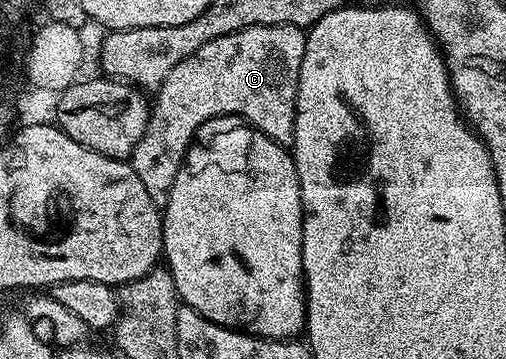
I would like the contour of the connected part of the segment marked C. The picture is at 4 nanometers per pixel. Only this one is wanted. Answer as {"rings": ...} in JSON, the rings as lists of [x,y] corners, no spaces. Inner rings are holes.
{"rings":[[[292,24],[253,26],[205,42],[197,54],[185,58],[157,89],[151,117],[129,163],[153,202],[163,206],[195,133],[215,116],[242,116],[252,128],[284,146],[295,142],[295,99],[307,32]]]}

